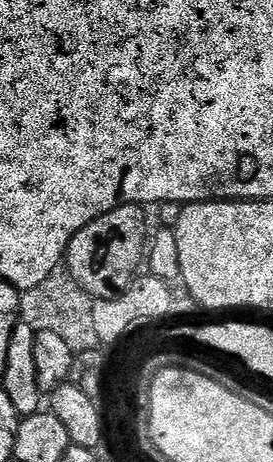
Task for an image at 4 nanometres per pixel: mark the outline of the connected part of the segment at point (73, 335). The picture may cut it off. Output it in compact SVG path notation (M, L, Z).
M56 272L47 276L34 290L26 290L21 295L20 317L33 326L36 331L55 332L66 344L71 344L73 351L91 350L98 345L95 332L94 313L95 298L83 289L72 274Z

